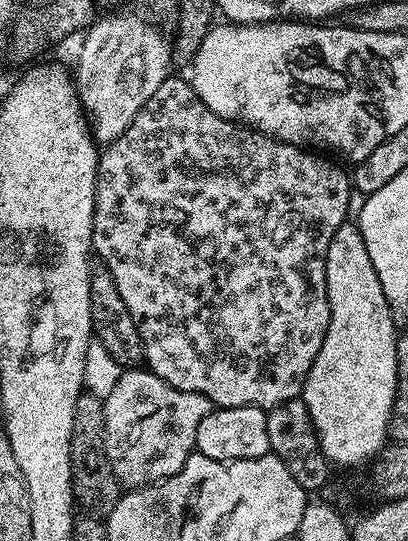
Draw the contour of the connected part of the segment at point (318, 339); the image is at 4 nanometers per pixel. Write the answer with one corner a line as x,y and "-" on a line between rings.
177,76
166,78
164,84
160,84
152,96
148,96
148,104
136,112
126,131
101,151
96,180
92,250
97,257
98,254
102,257
101,265
116,280
116,288
120,288
120,300
128,304
128,312
140,332
145,365
153,374
172,384
172,388
208,396
208,400
218,408
258,406
265,411
301,395
302,385
316,360
316,352
320,352
320,344
324,344
330,323
326,287
328,244
332,244
336,228
347,221
352,189
351,175
347,171
345,174
336,163
326,158
330,159
321,153
294,146
290,142
280,142
249,126
216,116
216,112
212,112
212,108
208,108
208,104
196,96
189,81

